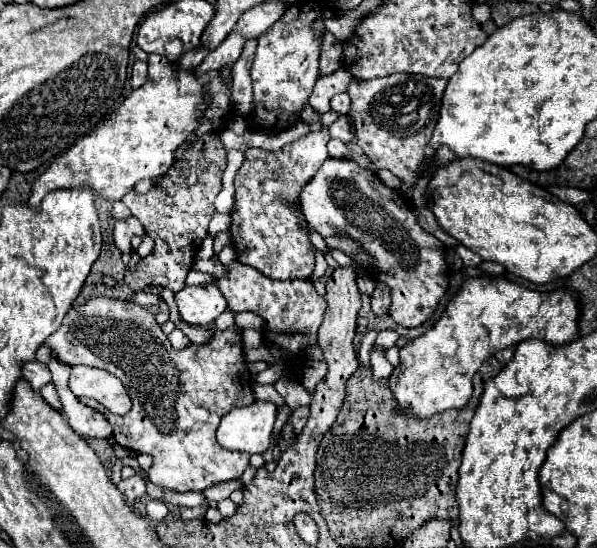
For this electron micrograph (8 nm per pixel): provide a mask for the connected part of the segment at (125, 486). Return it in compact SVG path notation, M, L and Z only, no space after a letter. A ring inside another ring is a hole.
M134 475L134 477L130 477L130 479L122 479L122 481L118 483L118 489L124 493L126 503L128 503L130 507L134 505L136 497L146 495L146 483L142 481L140 475Z

